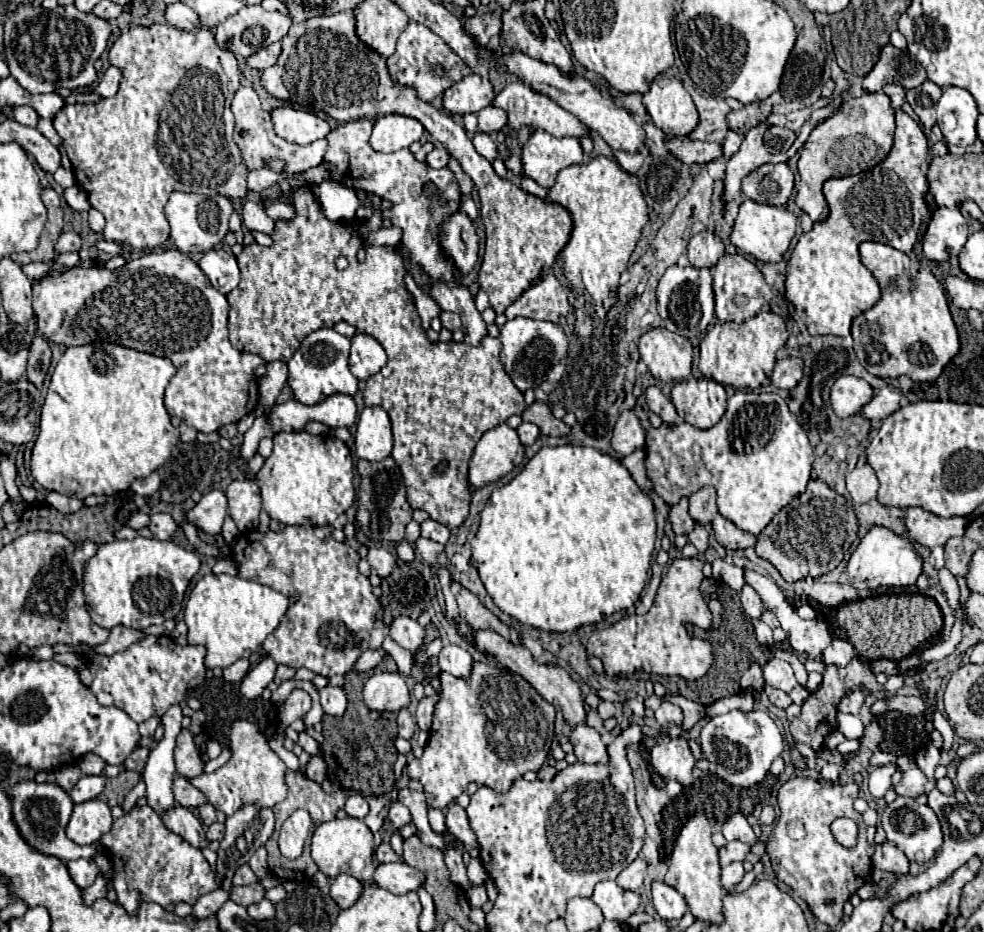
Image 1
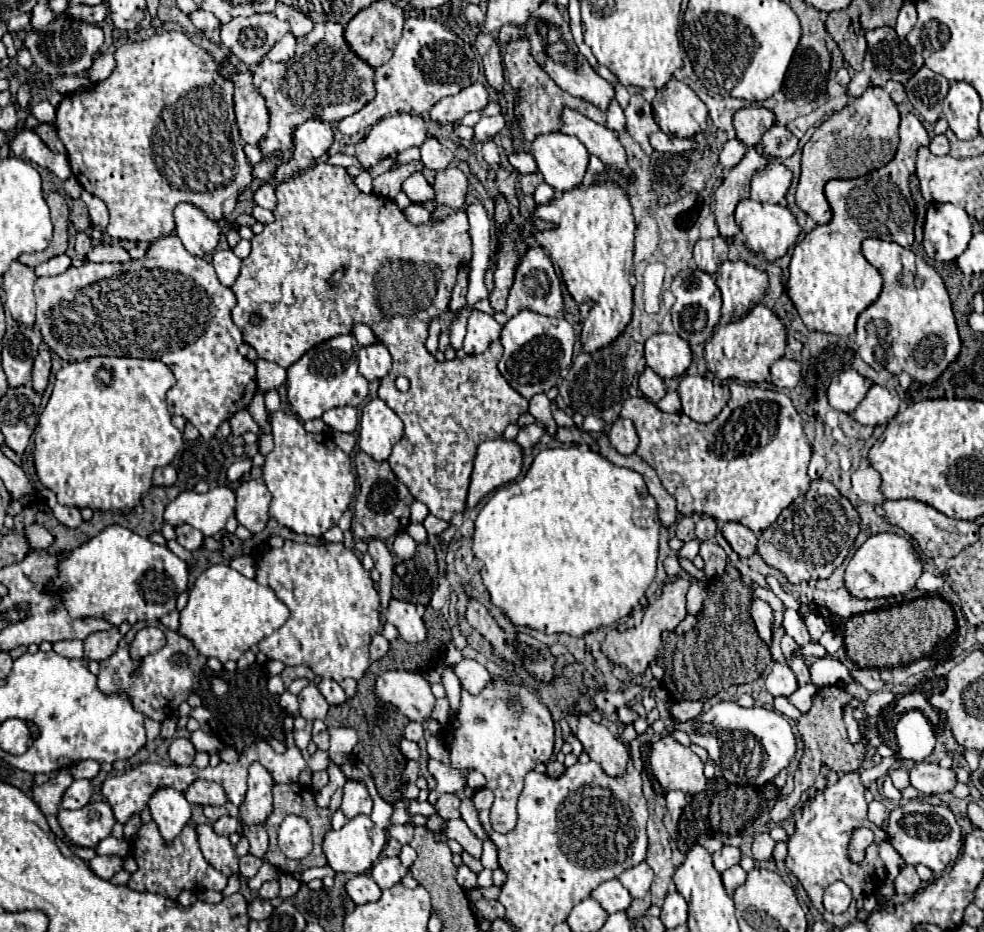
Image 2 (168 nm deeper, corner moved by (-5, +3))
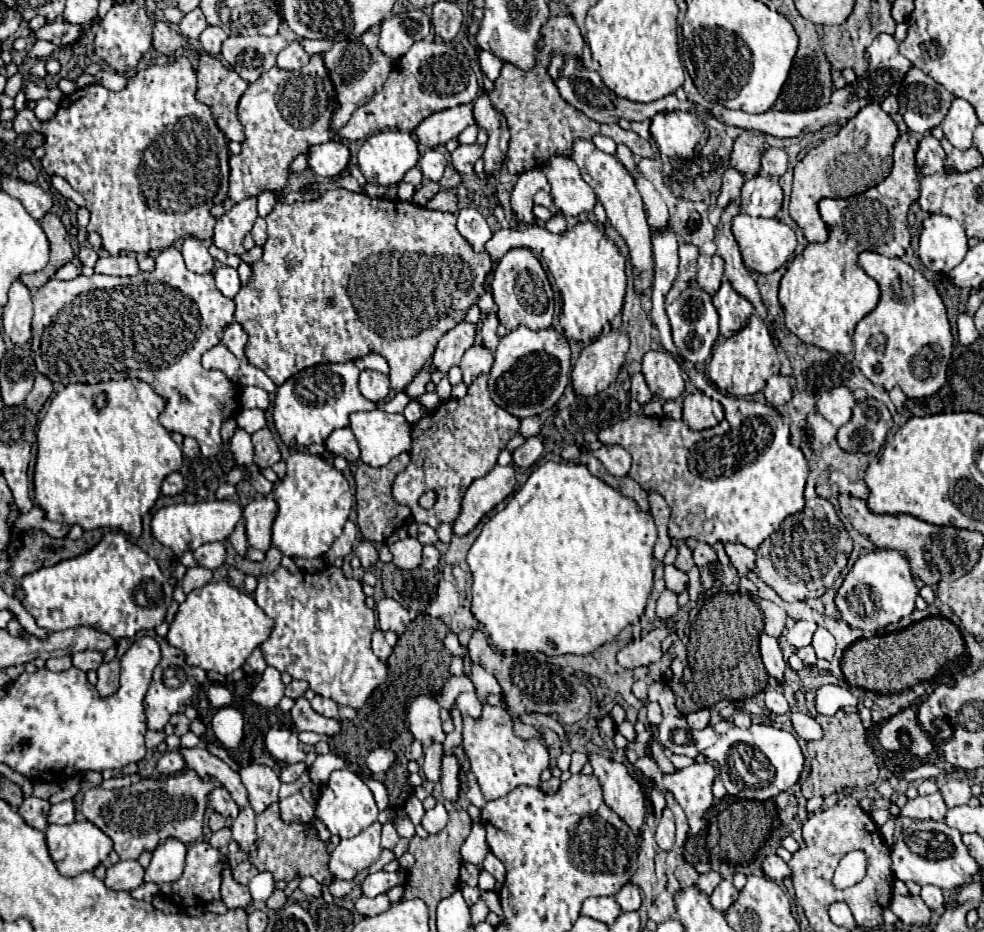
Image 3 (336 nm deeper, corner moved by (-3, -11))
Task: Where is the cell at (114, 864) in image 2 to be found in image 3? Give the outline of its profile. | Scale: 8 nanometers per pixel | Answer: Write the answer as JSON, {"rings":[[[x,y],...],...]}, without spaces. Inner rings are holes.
{"rings":[[[119,861],[107,869],[103,883],[113,891],[131,891],[143,883],[143,867],[137,861]]]}

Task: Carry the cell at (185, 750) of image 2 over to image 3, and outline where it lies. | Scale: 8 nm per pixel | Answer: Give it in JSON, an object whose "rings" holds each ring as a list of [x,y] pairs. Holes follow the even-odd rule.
{"rings":[[[167,751],[167,753],[163,753],[163,757],[159,759],[157,769],[159,769],[161,773],[165,773],[165,775],[173,775],[173,773],[185,769],[185,759],[183,759],[183,755],[181,755],[179,751]]]}

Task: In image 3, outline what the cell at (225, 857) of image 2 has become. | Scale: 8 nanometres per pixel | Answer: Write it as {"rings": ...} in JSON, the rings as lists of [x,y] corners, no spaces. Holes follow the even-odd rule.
{"rings":[[[225,867],[221,871],[221,897],[223,897],[223,903],[229,907],[229,909],[235,909],[235,907],[247,907],[251,903],[251,895],[249,895],[249,887],[243,887],[241,883],[237,883],[231,875],[231,869]]]}

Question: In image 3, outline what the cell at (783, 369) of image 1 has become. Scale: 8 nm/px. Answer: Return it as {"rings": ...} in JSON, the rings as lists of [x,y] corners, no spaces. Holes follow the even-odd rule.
{"rings":[[[773,375],[767,379],[767,385],[763,389],[763,395],[765,399],[773,405],[773,407],[779,407],[779,405],[785,405],[791,401],[791,383],[789,383],[789,377],[785,375]]]}

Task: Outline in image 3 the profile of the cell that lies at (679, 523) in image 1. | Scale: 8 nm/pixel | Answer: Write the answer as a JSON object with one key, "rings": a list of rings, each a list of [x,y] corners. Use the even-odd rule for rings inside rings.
{"rings":[[[679,541],[677,543],[677,549],[679,549],[679,555],[677,555],[677,561],[675,561],[675,567],[683,569],[685,573],[693,567],[693,557],[691,557],[691,549],[687,547],[685,541]]]}

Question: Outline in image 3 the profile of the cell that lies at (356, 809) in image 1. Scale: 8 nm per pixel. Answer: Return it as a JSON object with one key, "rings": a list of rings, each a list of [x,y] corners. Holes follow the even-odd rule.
{"rings":[[[337,769],[331,773],[329,781],[325,787],[321,787],[317,805],[315,805],[315,815],[327,825],[327,829],[333,835],[339,835],[341,839],[345,837],[355,837],[361,829],[377,821],[377,805],[373,801],[373,795],[369,787],[349,769]]]}

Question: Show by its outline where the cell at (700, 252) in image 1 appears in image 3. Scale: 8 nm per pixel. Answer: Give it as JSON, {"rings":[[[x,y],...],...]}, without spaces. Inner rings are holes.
{"rings":[[[699,255],[697,261],[697,283],[703,291],[713,295],[723,279],[723,259],[719,255]]]}

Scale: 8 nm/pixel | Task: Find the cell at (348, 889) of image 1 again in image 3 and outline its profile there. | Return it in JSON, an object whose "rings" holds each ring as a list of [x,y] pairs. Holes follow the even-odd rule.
{"rings":[[[377,895],[375,899],[369,899],[369,897],[359,897],[355,901],[355,909],[361,913],[361,915],[379,915],[383,913],[385,909],[389,907],[389,899],[387,895]]]}

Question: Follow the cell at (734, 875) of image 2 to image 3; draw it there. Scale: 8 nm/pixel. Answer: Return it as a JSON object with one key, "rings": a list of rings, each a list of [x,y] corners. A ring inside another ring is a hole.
{"rings":[[[723,879],[711,893],[711,905],[719,911],[727,911],[737,901],[737,897],[739,897],[739,891],[735,889],[735,885]]]}

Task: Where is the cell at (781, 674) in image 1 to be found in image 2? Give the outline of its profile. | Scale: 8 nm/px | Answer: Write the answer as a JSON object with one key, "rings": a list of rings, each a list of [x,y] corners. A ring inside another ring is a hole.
{"rings":[[[781,663],[773,665],[771,673],[765,679],[765,685],[773,697],[779,697],[779,695],[789,697],[797,689],[797,681],[795,681],[793,671],[789,669],[789,665],[781,665]]]}

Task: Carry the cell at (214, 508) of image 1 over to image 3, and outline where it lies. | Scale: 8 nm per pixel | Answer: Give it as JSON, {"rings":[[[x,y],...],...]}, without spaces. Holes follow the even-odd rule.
{"rings":[[[199,501],[193,505],[181,503],[181,505],[171,505],[171,507],[163,507],[159,509],[153,519],[151,519],[151,531],[153,537],[157,541],[161,541],[163,545],[171,547],[175,553],[175,559],[189,549],[195,549],[199,545],[205,543],[213,543],[213,541],[223,541],[231,535],[231,531],[235,529],[237,521],[241,519],[241,505],[237,505],[235,501]]]}

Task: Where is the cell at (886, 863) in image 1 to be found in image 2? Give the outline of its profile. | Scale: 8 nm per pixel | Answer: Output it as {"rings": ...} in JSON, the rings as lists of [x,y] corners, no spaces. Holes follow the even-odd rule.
{"rings":[[[905,865],[899,873],[899,877],[893,883],[897,895],[913,895],[921,889],[921,879],[917,877],[917,871],[913,865]]]}

